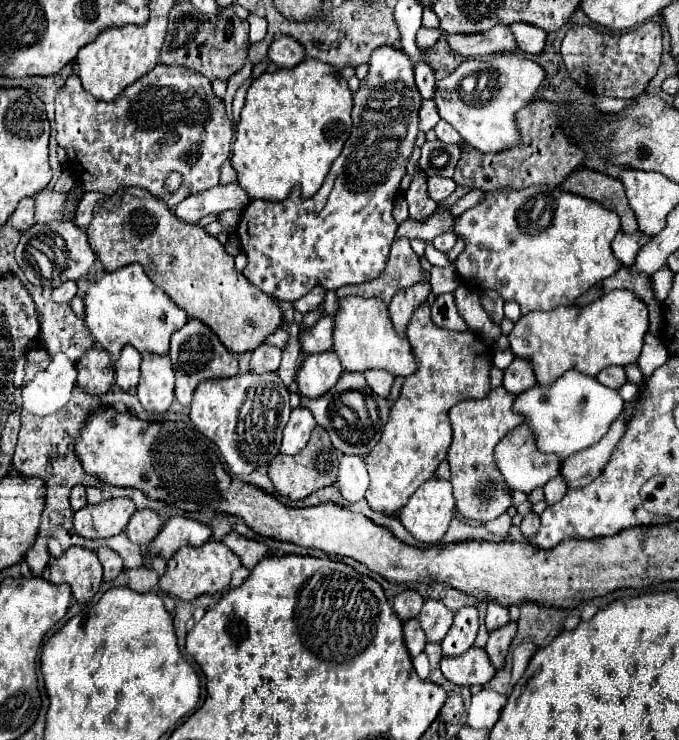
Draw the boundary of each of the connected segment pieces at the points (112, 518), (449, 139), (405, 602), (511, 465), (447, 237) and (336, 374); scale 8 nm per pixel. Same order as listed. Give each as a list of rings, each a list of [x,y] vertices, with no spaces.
[[[109,498],[101,504],[87,504],[73,514],[73,530],[83,538],[111,538],[125,530],[135,504],[129,498]]]
[[[439,120],[439,124],[435,126],[435,132],[437,132],[437,138],[447,142],[447,144],[459,144],[461,142],[459,132],[455,132],[455,128],[451,128],[451,124],[447,124],[445,120]]]
[[[403,590],[401,594],[397,594],[393,598],[393,610],[403,622],[411,620],[411,618],[417,618],[421,606],[423,606],[423,598],[415,590]]]
[[[521,424],[495,446],[495,466],[511,490],[531,492],[539,486],[545,486],[549,478],[559,474],[561,460],[555,454],[539,452],[535,446],[535,440],[531,436],[531,430],[527,428],[527,424]]]
[[[443,234],[443,236],[437,236],[435,240],[433,240],[433,246],[439,250],[439,252],[449,252],[453,246],[455,246],[455,240],[457,240],[457,236],[455,234]]]
[[[333,350],[307,354],[297,372],[299,392],[307,398],[319,398],[335,386],[341,374],[343,368],[339,364],[339,356],[335,356]]]

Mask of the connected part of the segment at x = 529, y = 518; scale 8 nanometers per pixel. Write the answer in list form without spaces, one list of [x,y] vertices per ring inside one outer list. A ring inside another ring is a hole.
[[[527,514],[525,518],[523,518],[523,522],[521,522],[521,532],[525,534],[525,536],[533,536],[537,530],[539,530],[539,516],[537,514]]]

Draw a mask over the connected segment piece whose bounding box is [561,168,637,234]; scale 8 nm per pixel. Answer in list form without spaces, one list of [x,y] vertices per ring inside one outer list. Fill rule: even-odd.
[[[579,168],[579,170],[571,172],[571,176],[565,178],[565,182],[561,184],[561,190],[595,200],[595,202],[603,204],[607,210],[617,212],[623,232],[631,234],[637,230],[637,220],[635,220],[633,210],[629,208],[621,180],[595,172],[595,170],[589,170],[589,168]]]

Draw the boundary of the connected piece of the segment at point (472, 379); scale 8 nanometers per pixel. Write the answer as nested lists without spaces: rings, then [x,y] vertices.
[[[423,304],[415,310],[407,326],[407,340],[417,370],[405,378],[399,400],[391,406],[381,440],[365,458],[371,478],[365,498],[373,510],[383,514],[397,514],[411,492],[427,482],[445,460],[451,444],[449,408],[461,400],[483,398],[491,392],[493,354],[477,334],[437,328],[431,322],[429,306]]]

